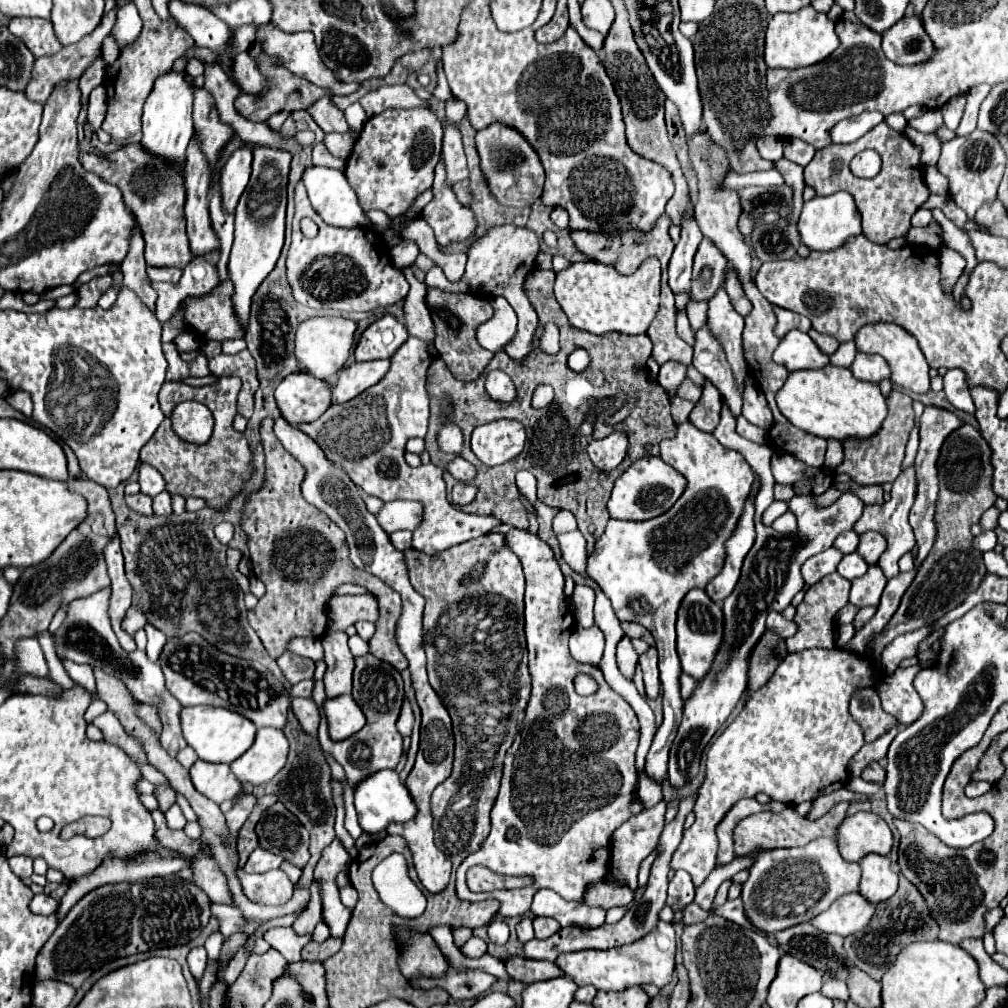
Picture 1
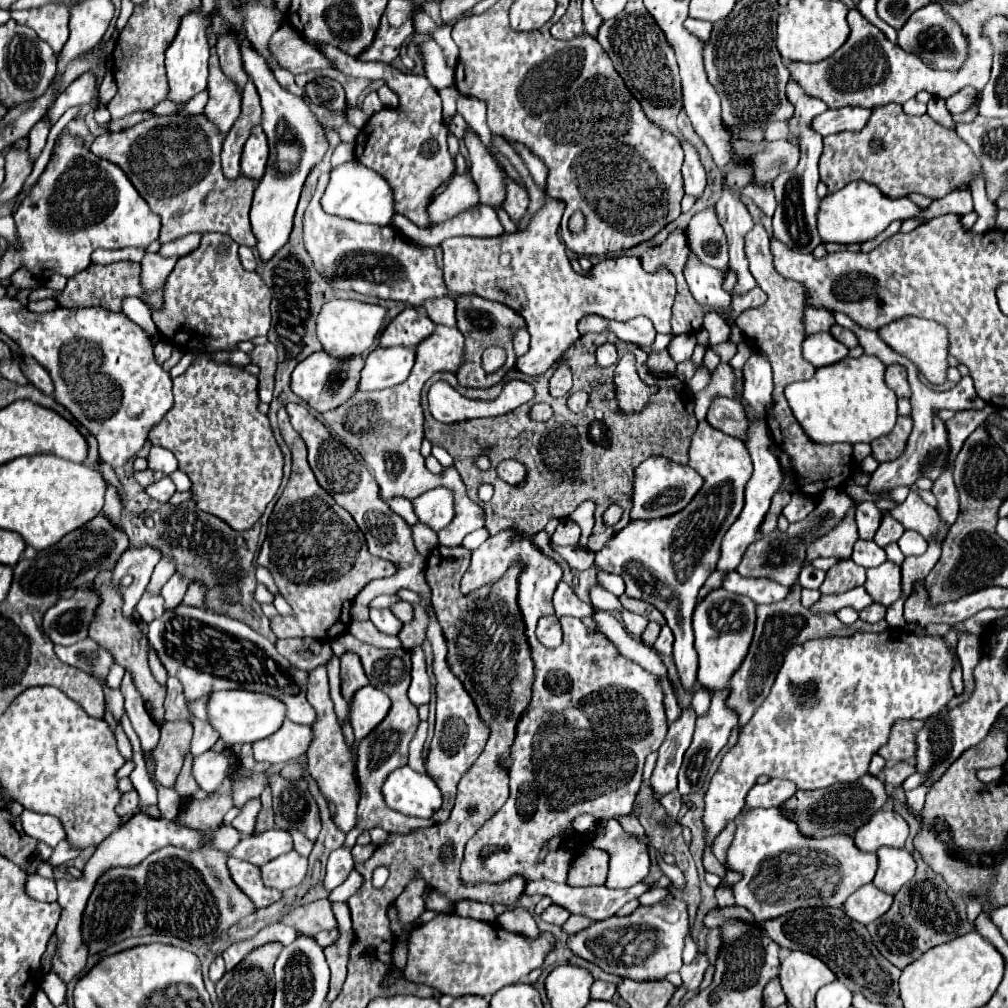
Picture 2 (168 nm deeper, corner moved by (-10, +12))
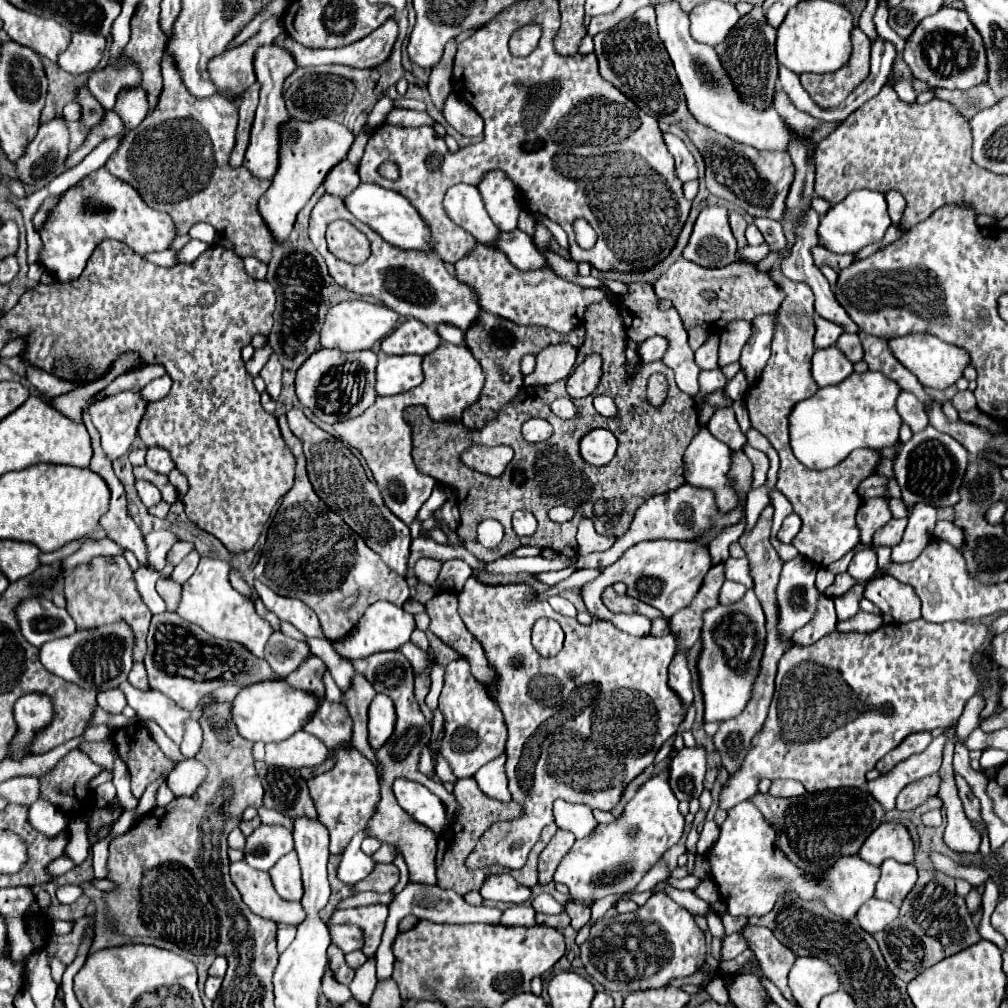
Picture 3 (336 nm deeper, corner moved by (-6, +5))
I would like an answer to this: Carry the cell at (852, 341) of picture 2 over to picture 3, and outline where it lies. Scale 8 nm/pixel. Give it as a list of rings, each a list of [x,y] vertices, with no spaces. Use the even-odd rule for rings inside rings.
[[[844,332],[844,334],[838,338],[836,346],[838,346],[838,348],[840,348],[852,362],[862,360],[864,350],[862,350],[862,344],[860,344],[860,340],[858,340],[856,334],[846,334],[846,332]]]

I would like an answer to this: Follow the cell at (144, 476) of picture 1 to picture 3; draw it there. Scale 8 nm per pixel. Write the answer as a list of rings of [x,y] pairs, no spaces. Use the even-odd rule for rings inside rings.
[[[148,448],[146,466],[150,470],[160,472],[160,474],[170,474],[174,470],[174,462],[172,462],[170,454],[164,448]]]

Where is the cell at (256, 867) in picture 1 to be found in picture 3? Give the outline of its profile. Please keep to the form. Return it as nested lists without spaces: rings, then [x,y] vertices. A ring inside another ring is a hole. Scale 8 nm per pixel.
[[[258,826],[246,838],[244,862],[256,870],[270,870],[292,848],[294,842],[290,830],[282,826]]]

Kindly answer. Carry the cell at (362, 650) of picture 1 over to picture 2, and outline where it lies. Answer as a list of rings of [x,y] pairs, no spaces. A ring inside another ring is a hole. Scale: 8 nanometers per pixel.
[[[354,619],[348,627],[348,631],[360,639],[360,641],[366,641],[370,645],[376,645],[376,647],[390,647],[390,649],[398,649],[402,647],[400,639],[398,637],[390,637],[390,635],[384,635],[384,633],[378,633],[378,629],[372,625],[370,619]]]

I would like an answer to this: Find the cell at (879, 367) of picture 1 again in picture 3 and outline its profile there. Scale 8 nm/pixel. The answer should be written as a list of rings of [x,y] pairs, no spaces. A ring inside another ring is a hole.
[[[900,390],[896,398],[896,410],[902,416],[902,420],[912,428],[912,432],[920,432],[928,424],[928,416],[918,402],[918,398],[906,390]]]

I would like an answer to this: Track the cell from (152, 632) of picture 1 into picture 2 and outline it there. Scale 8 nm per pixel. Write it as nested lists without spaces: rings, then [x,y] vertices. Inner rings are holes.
[[[176,571],[166,583],[164,587],[160,589],[160,595],[164,597],[164,607],[166,609],[172,609],[176,605],[180,605],[182,597],[184,597],[184,591],[188,589],[188,583],[190,579],[186,575],[182,575],[180,571]]]

